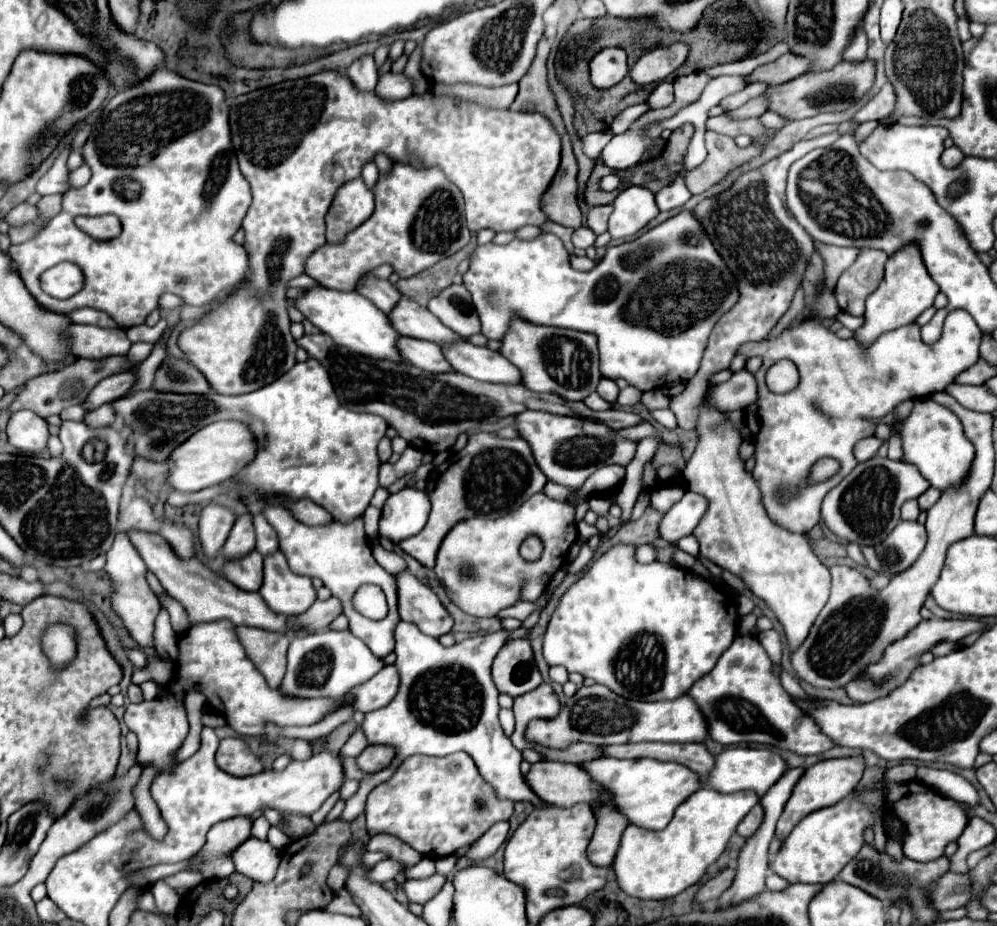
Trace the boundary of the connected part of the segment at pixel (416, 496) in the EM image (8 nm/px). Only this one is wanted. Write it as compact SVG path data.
M405 486L387 498L379 522L379 536L387 536L393 544L415 536L423 530L429 510L431 504L427 492L417 490L415 486Z

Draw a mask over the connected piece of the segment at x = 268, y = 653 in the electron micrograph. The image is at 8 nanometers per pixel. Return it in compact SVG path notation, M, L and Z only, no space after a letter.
M239 626L237 636L249 660L267 678L267 684L271 688L279 688L287 668L285 656L287 656L291 636L281 632L269 632L263 628L249 628L249 626Z

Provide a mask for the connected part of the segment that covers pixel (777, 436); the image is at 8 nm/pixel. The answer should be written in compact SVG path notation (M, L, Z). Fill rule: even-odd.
M965 310L949 312L949 316L945 320L943 336L933 346L923 344L917 324L909 324L909 326L893 330L891 334L883 334L871 348L861 350L861 346L857 344L855 338L849 338L849 340L837 338L835 332L831 332L817 318L805 318L797 326L789 326L777 338L769 340L769 358L761 358L763 366L755 372L757 400L745 408L745 426L755 436L753 478L761 490L761 502L763 502L769 518L777 526L787 528L789 532L801 532L801 534L809 532L815 524L819 524L819 510L821 510L821 502L823 502L825 494L831 488L835 488L857 464L857 460L853 456L853 446L861 438L873 436L881 418L891 414L901 402L931 396L935 392L945 392L945 388L955 380L957 374L971 368L979 360L979 342L981 342L981 330L977 328L975 320ZM783 358L795 362L795 366L799 370L799 384L791 392L775 394L765 384L765 372L773 362L783 360ZM825 456L839 460L841 470L827 482L807 486L805 480L809 476L811 466L819 458L825 458ZM779 488L783 488L783 490L797 488L797 494L805 494L805 496L797 496L797 512L789 512L783 504L777 502L775 492Z

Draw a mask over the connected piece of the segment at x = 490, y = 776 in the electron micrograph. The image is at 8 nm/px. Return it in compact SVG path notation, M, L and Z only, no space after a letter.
M399 622L395 628L395 654L401 676L401 686L397 696L383 710L365 714L363 732L369 744L389 744L397 748L397 756L389 768L383 768L381 774L371 774L369 780L361 780L359 792L351 796L341 814L343 820L353 822L365 808L367 794L381 782L389 780L393 772L403 764L405 758L413 754L425 756L445 756L453 752L467 752L481 776L497 788L499 796L509 800L527 800L535 808L541 808L545 802L531 790L525 782L519 764L521 752L513 748L511 740L505 736L499 724L499 704L497 688L491 680L491 662L503 644L509 640L509 630L499 630L485 636L467 638L451 648L439 644L437 638L423 634L411 622Z

